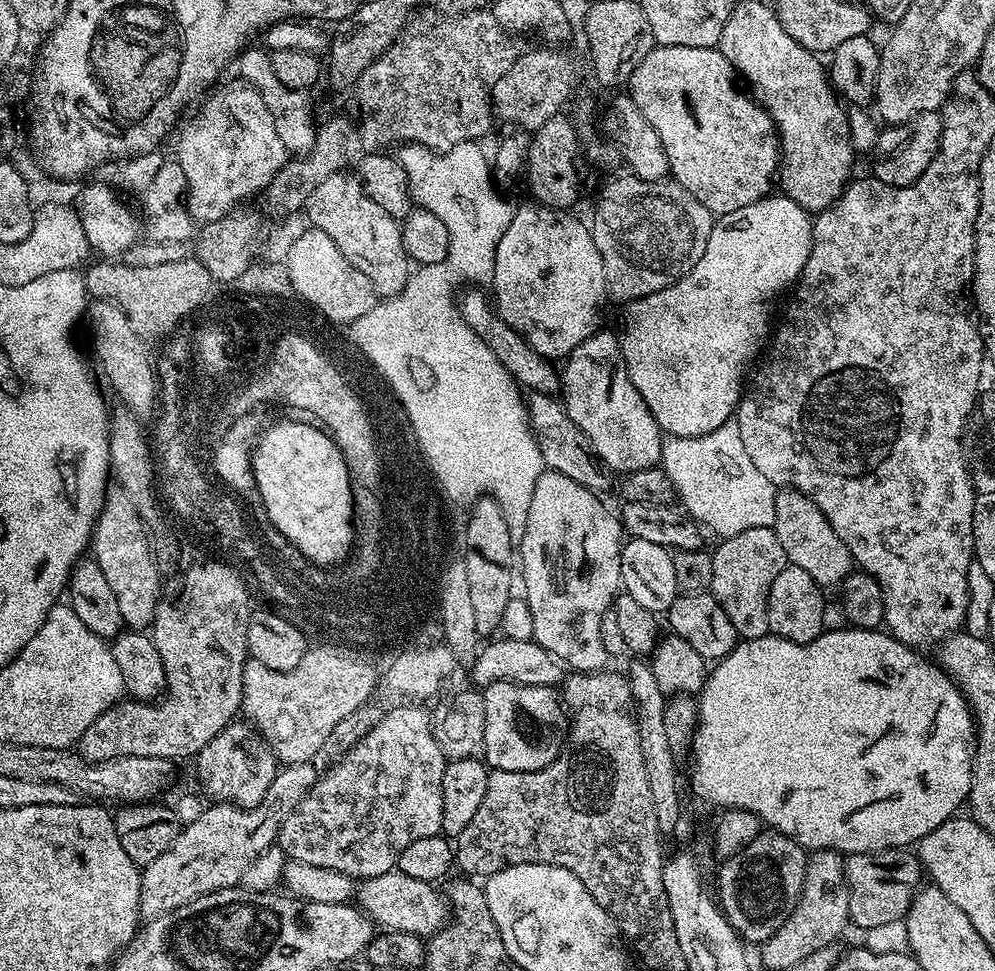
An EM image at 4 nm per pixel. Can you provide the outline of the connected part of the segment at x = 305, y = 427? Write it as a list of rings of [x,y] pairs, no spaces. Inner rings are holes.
[[[289,418],[270,427],[263,429],[251,450],[253,477],[267,523],[280,531],[311,563],[343,564],[357,539],[352,476],[343,453],[332,436],[315,423]]]

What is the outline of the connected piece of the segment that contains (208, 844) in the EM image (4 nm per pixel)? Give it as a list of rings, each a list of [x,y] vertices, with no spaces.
[[[311,763],[289,764],[283,770],[277,771],[274,782],[268,791],[268,797],[261,804],[253,808],[240,808],[237,804],[223,802],[213,803],[205,807],[203,814],[194,822],[183,825],[177,837],[164,853],[158,855],[154,861],[143,865],[140,873],[140,914],[141,917],[151,918],[161,916],[167,912],[173,912],[175,908],[181,908],[192,900],[198,899],[211,892],[217,892],[223,888],[235,888],[244,879],[246,866],[254,862],[269,848],[277,843],[280,826],[284,823],[287,806],[295,806],[300,803],[302,797],[316,785],[318,772],[312,769]]]

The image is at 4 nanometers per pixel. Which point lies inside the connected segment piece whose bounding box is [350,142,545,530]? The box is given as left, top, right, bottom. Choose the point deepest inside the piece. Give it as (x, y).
(469, 407)

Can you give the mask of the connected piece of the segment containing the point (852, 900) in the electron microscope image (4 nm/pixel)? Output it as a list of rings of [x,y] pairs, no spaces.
[[[904,850],[853,852],[844,862],[844,881],[848,884],[848,919],[861,930],[903,920],[912,897],[921,883],[922,865]]]

